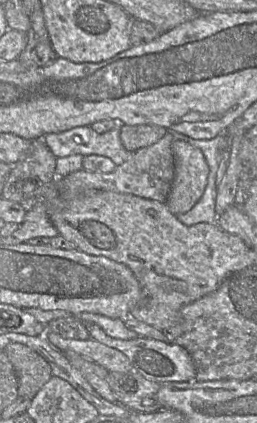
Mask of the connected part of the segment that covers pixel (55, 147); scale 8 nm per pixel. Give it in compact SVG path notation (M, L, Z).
M119 124L102 134L95 132L91 126L79 126L61 133L47 134L42 140L56 158L76 154L99 155L108 157L119 166L133 155L122 145Z

